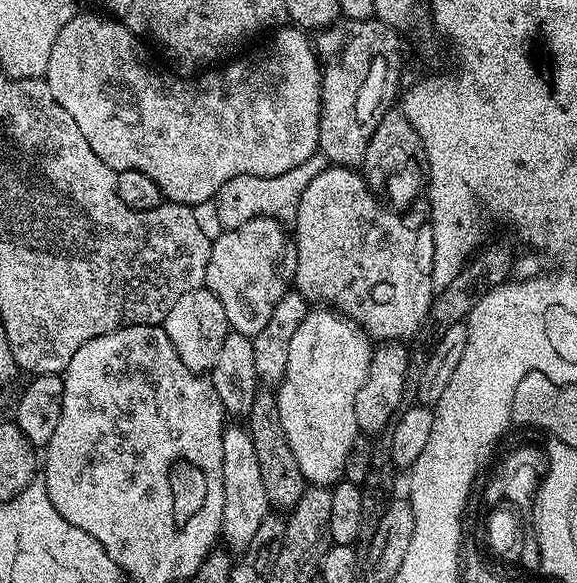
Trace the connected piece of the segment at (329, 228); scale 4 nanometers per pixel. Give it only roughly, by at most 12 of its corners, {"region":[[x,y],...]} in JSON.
{"region":[[355,168],[300,197],[293,286],[371,340],[413,340],[436,294],[428,203]]}

